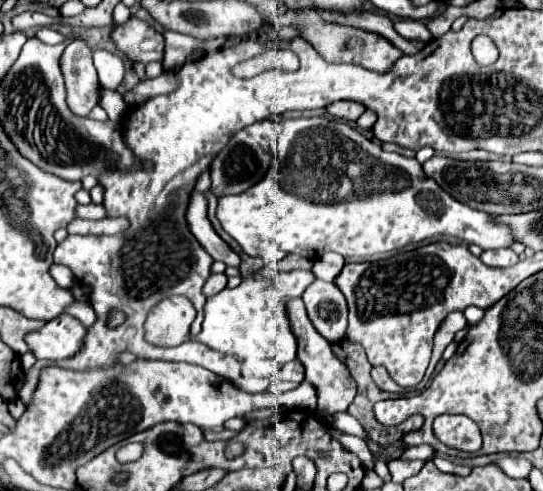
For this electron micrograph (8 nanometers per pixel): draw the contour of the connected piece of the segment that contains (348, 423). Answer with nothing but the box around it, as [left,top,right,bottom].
[334,412,370,440]

